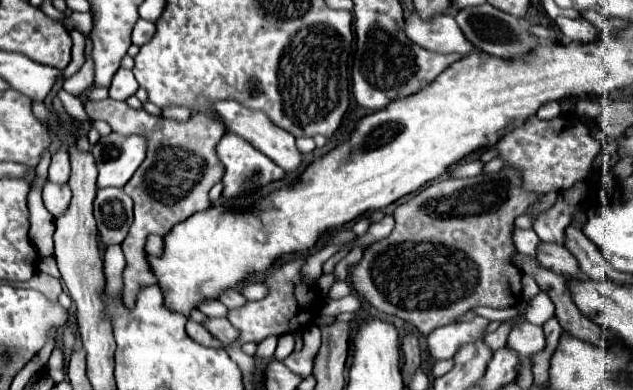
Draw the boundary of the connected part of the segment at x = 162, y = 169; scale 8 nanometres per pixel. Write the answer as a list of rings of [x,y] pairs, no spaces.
[[[105,99],[105,101],[85,101],[85,111],[93,121],[107,121],[113,131],[117,133],[135,133],[135,135],[147,135],[149,149],[145,163],[141,163],[141,169],[135,171],[133,179],[123,187],[123,191],[133,199],[135,203],[135,221],[131,225],[131,231],[127,239],[123,241],[123,253],[127,259],[127,267],[123,271],[123,303],[125,307],[135,307],[135,297],[139,289],[155,285],[157,279],[151,273],[149,265],[145,263],[145,239],[149,233],[165,235],[175,223],[181,223],[189,215],[197,211],[205,211],[211,207],[209,189],[221,181],[223,177],[223,163],[219,161],[215,153],[215,145],[225,135],[223,123],[203,115],[193,113],[189,121],[181,123],[175,119],[165,119],[157,115],[149,115],[143,109],[131,109],[127,103]]]

